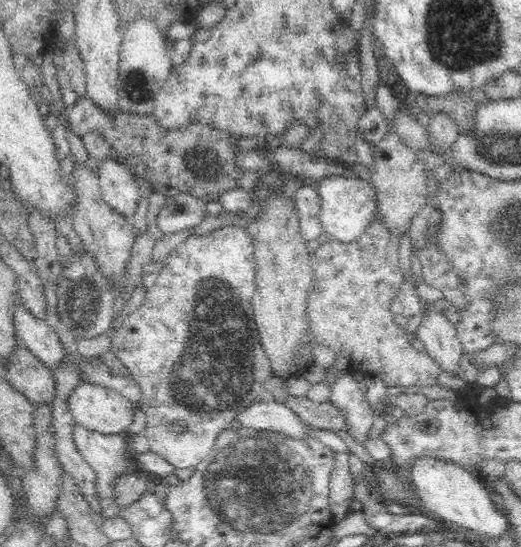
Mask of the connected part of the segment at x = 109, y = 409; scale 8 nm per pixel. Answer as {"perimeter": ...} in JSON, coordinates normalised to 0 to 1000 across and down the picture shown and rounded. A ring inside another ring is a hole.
{"perimeter":[[[157,697],[140,711],[129,740],[148,777],[198,795],[246,793],[259,748],[228,717],[171,697]]]}

